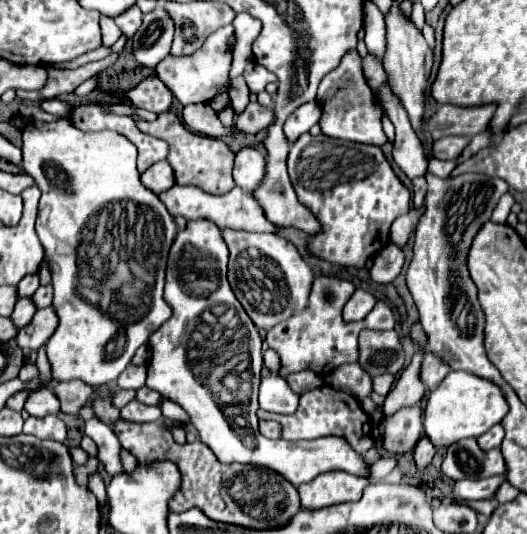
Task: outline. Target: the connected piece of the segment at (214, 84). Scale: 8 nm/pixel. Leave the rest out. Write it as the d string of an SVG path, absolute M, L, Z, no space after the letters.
M229 24L225 28L219 28L215 34L211 34L205 40L205 46L195 52L195 56L183 56L183 58L167 56L165 60L161 60L161 64L155 66L157 76L163 80L163 84L173 92L173 96L183 106L197 104L197 102L209 102L217 94L217 90L229 80L231 52L229 52L227 40L231 34L233 34L233 26Z

